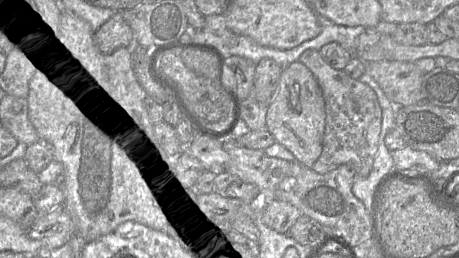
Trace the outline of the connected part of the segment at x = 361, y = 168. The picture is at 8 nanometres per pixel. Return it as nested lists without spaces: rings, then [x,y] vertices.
[[[318,50],[304,51],[299,62],[316,77],[325,102],[325,130],[320,157],[312,166],[319,174],[326,174],[341,165],[350,165],[356,174],[367,177],[378,150],[382,110],[375,92],[359,80],[350,78],[343,70],[329,66]]]

